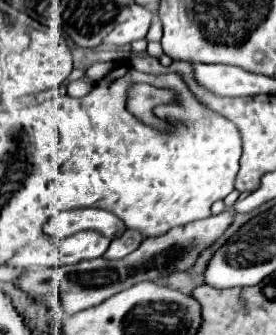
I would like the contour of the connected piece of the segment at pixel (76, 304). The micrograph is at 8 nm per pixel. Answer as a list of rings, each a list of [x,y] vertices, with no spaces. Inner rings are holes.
[[[221,213],[221,217],[209,217],[203,221],[193,221],[185,227],[177,227],[167,231],[165,235],[159,237],[147,237],[139,249],[135,249],[131,255],[111,261],[111,259],[93,259],[93,261],[81,261],[77,265],[65,265],[59,269],[61,275],[61,295],[59,295],[59,281],[55,281],[55,269],[35,269],[35,271],[27,271],[21,279],[17,279],[17,285],[31,293],[33,297],[37,297],[41,303],[47,303],[53,311],[55,317],[61,319],[61,313],[65,311],[65,315],[73,315],[79,313],[83,309],[95,307],[99,303],[103,303],[105,299],[109,299],[111,295],[129,289],[135,283],[141,281],[161,281],[163,277],[177,273],[177,271],[189,271],[199,253],[205,251],[209,245],[213,245],[213,241],[227,229],[227,225],[233,223],[233,213]]]

